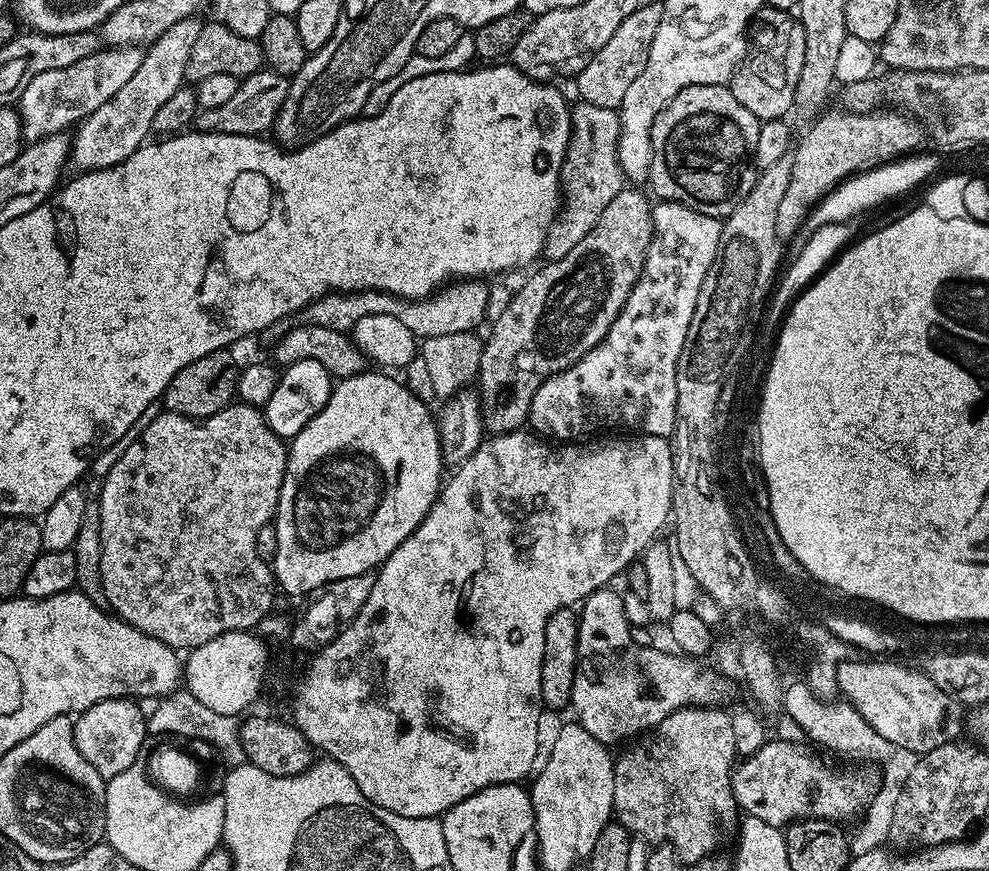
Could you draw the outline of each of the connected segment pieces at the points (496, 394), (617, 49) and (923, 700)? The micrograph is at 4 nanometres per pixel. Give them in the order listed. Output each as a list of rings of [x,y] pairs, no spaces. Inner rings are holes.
[[[625,186],[618,194],[614,194],[614,199],[610,201],[610,206],[606,206],[606,210],[602,210],[602,218],[598,218],[594,230],[590,230],[590,234],[586,234],[586,238],[582,238],[582,242],[578,242],[578,246],[574,246],[574,250],[570,250],[570,254],[566,254],[562,259],[548,260],[547,262],[541,263],[539,265],[541,268],[509,298],[508,305],[501,310],[500,317],[497,318],[496,325],[492,328],[492,333],[486,336],[484,340],[484,353],[480,359],[480,371],[478,373],[478,385],[480,384],[480,388],[478,387],[480,413],[484,419],[485,429],[489,433],[499,434],[523,429],[528,424],[530,402],[534,402],[534,394],[538,390],[538,386],[542,386],[542,382],[546,382],[551,376],[556,376],[559,372],[564,372],[572,367],[573,364],[577,364],[587,352],[594,350],[594,346],[598,346],[598,342],[602,342],[606,338],[606,334],[610,330],[614,318],[618,318],[622,306],[626,306],[626,298],[630,298],[630,290],[634,290],[634,286],[642,274],[646,250],[652,241],[653,201],[651,199],[647,200],[636,188],[639,187]]]
[[[650,2],[634,10],[634,14],[630,14],[630,18],[626,18],[626,22],[614,30],[606,46],[602,46],[602,50],[598,50],[598,54],[594,54],[594,58],[590,58],[590,62],[586,62],[586,66],[574,78],[574,84],[580,91],[580,100],[594,106],[619,109],[622,98],[626,98],[626,89],[633,84],[634,78],[638,78],[638,74],[642,74],[646,58],[650,58],[650,42],[654,42],[654,34],[658,31],[658,22],[662,22],[663,13],[663,3]]]
[[[848,658],[837,663],[836,687],[839,695],[852,704],[886,742],[923,754],[943,744],[951,744],[959,737],[956,735],[962,732],[961,705],[938,690],[923,670],[895,664],[892,658],[860,659]]]

